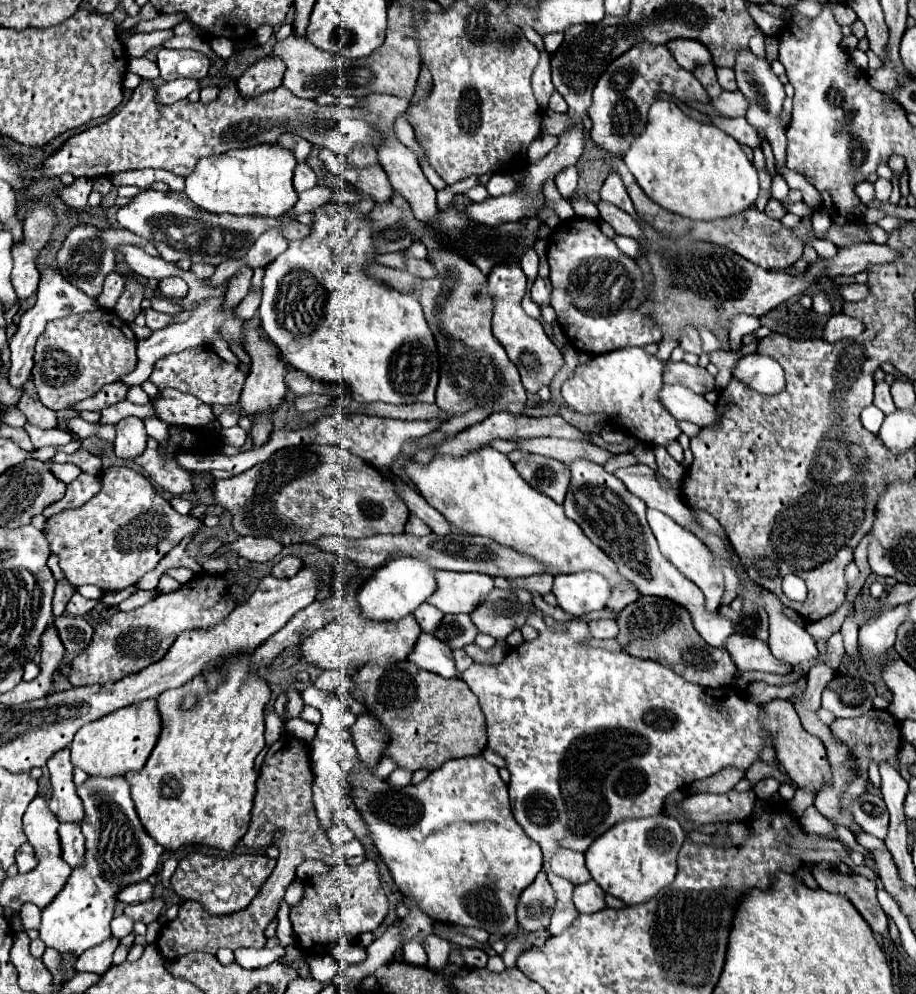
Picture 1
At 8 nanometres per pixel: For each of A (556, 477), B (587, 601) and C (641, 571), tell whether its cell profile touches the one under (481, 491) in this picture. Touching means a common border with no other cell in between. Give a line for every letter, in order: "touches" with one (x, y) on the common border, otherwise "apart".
A: touches (535, 488)
B: touches (598, 574)
C: touches (594, 542)

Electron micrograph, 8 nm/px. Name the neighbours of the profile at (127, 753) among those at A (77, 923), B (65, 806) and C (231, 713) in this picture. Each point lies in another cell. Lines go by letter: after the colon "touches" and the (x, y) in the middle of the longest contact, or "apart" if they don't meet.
A: touches (106, 777)
B: touches (70, 757)
C: touches (155, 742)

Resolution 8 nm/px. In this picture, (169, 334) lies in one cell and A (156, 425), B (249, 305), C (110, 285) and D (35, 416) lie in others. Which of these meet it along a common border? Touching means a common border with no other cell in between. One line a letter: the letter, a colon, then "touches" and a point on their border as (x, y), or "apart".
A: apart
B: touches (240, 319)
C: apart
D: apart

